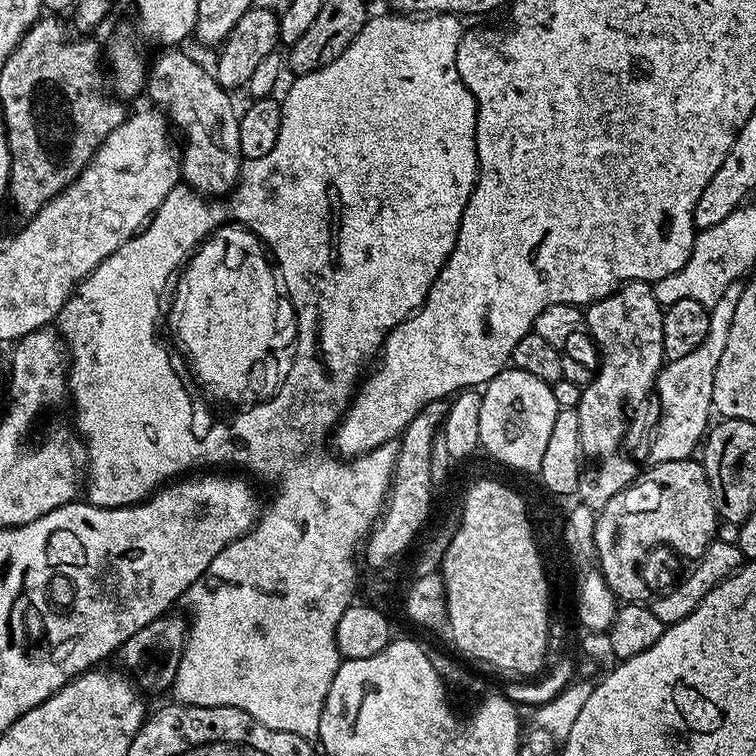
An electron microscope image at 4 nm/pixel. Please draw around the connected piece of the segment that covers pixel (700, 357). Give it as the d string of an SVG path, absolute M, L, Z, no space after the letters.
M735 299L719 300L711 309L712 317L706 342L702 342L702 346L698 346L694 354L686 354L686 358L667 361L656 376L654 392L655 395L660 395L660 425L656 428L652 449L648 452L653 465L689 459L695 453L692 451L701 447L700 439L706 436L713 419L711 416L714 416L714 378L718 362L722 362L722 350L726 350L726 338L730 338L735 309Z

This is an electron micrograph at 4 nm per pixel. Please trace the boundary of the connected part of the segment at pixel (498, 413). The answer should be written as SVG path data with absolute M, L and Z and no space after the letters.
M511 366L505 367L493 380L488 381L482 392L480 404L480 448L483 451L488 451L498 463L505 464L508 468L517 468L520 472L535 473L542 462L542 454L546 454L546 442L550 442L550 430L554 430L554 418L556 417L557 411L554 394L552 393L552 385L542 382L538 378L534 378L534 374L526 374L522 370Z

